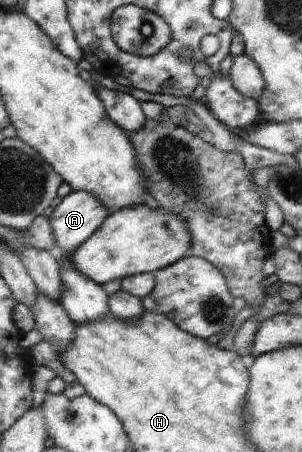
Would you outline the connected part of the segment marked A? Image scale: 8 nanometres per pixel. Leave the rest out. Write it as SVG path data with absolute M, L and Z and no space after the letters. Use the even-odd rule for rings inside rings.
M72 191L63 197L49 216L56 245L63 253L72 253L82 245L110 214L92 193Z

